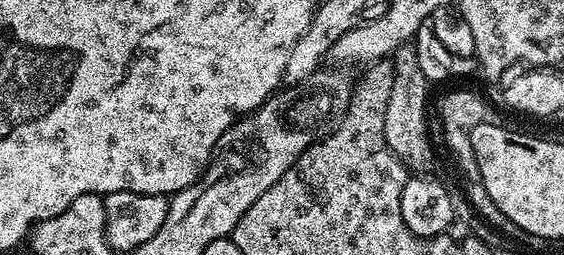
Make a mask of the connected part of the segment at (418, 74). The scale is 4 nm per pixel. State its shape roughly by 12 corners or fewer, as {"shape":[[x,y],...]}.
{"shape":[[417,47],[395,49],[384,137],[418,175],[434,157]]}

